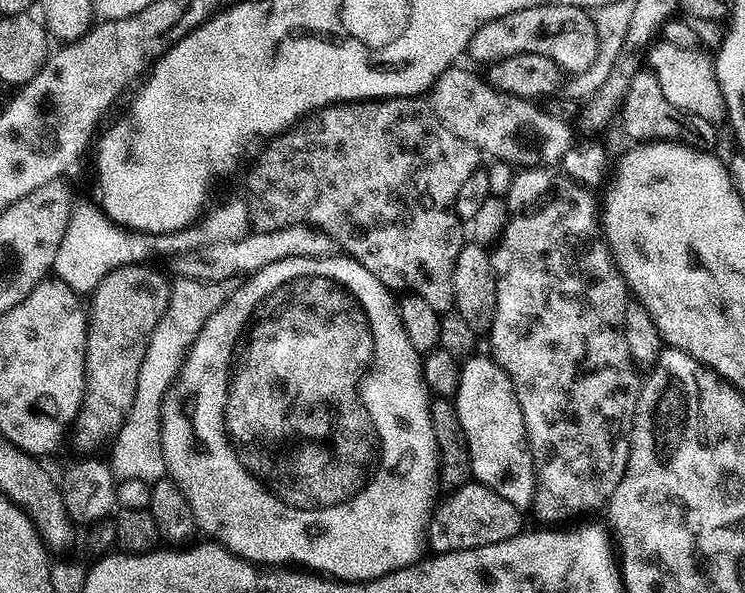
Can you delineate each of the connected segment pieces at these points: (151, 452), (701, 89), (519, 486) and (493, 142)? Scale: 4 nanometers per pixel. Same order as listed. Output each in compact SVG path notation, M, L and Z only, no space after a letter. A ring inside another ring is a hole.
M187 278L179 281L172 287L172 297L166 314L162 314L158 326L148 337L148 349L146 358L142 358L138 390L134 394L132 409L114 433L116 441L112 444L110 465L121 481L141 480L145 486L151 486L157 480L168 476L161 428L166 397L177 383L184 359L188 356L188 349L198 338L202 326L206 326L206 318L210 318L210 314L221 308L233 294L233 289L227 283L207 284L201 280Z
M662 38L657 39L652 46L648 52L647 67L658 78L658 86L662 86L662 94L666 94L666 99L674 102L678 110L689 112L698 118L706 118L713 122L723 121L726 116L724 99L722 90L718 86L713 57L699 47L670 46L670 42Z
M472 354L461 363L460 381L454 397L458 418L462 421L462 430L466 430L466 442L470 450L470 466L475 483L485 484L494 494L502 494L506 502L516 508L532 508L532 499L536 496L536 467L532 457L532 448L528 444L528 430L522 406L514 394L512 379L492 359L491 355Z
M461 66L446 69L430 89L430 103L437 118L458 138L470 142L477 152L492 160L504 160L513 166L537 163L536 148L545 165L552 166L572 148L572 128L560 116L543 112L539 103L507 96L496 91Z

